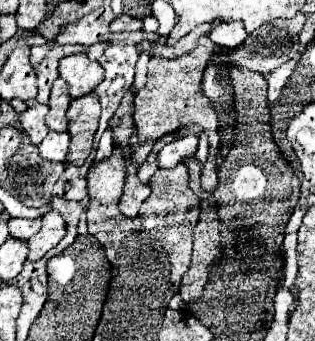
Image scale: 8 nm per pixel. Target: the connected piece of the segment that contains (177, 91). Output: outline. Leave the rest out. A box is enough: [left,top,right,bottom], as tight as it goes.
[135,40,219,192]

